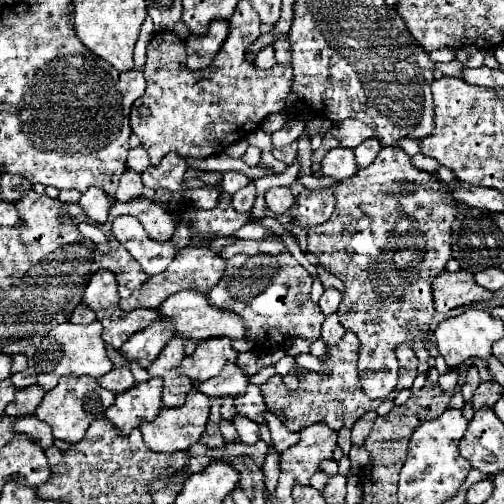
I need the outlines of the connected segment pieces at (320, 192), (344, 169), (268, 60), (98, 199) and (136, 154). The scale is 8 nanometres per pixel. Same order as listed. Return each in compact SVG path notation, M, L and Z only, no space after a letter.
M330 188L302 190L290 210L290 218L302 228L312 228L326 222L334 212L334 194Z
M342 146L332 148L322 162L322 172L324 172L324 176L332 176L336 180L344 180L344 178L356 174L358 166L356 166L356 158L354 158L354 150L342 148Z
M266 46L264 50L260 50L256 54L256 60L254 60L254 66L260 68L260 70L266 70L266 68L272 68L276 64L276 58L274 58L274 48L272 46Z
M90 186L82 198L80 198L80 206L84 210L84 214L92 220L92 222L98 222L98 224L104 224L106 218L108 218L108 210L110 206L116 202L116 198L108 198L108 194L104 194L104 190L100 188L94 188Z
M142 146L132 148L128 154L128 168L136 172L144 172L148 166L150 166L150 160L148 160L148 154L142 150Z

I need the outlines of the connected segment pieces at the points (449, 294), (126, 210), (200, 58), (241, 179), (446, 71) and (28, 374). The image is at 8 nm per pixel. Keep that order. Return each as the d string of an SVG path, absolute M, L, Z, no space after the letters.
M466 270L445 271L432 282L432 298L436 312L448 312L450 308L466 306L472 302L490 300L492 292L476 286L474 278Z
M134 198L130 202L116 202L110 210L110 218L116 218L120 214L130 214L134 218L140 220L140 224L146 228L150 240L156 240L156 242L168 242L172 236L174 236L174 230L176 230L176 224L178 224L178 218L174 212L168 212L164 210L158 202L154 200L148 200L148 198Z
M214 20L204 36L188 36L186 52L190 70L204 70L212 64L212 58L218 54L220 46L228 38L228 20Z
M226 172L224 178L222 178L222 188L224 188L226 194L234 196L240 188L248 186L248 182L250 182L250 180L248 180L244 174L240 174L240 172Z
M452 60L448 64L436 64L436 68L444 74L444 76L460 76L462 72L462 64L458 60Z
M28 368L28 370L20 372L20 374L14 374L10 380L12 380L12 384L20 390L20 388L26 388L26 386L30 386L30 384L36 384L36 374Z

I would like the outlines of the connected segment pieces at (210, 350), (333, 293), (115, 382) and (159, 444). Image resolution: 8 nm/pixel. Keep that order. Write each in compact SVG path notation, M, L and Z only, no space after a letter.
M212 338L202 340L196 346L196 352L182 360L180 374L188 376L192 382L208 380L224 368L226 362L236 362L238 352L232 348L230 338Z
M328 288L328 290L324 290L318 306L320 306L320 310L322 310L324 316L330 316L330 314L334 314L338 310L340 300L342 300L342 294L336 288Z
M128 366L122 368L114 368L108 374L104 374L100 380L100 386L104 386L106 390L112 390L114 394L120 394L124 390L130 390L134 386L134 376L130 372Z
M192 390L188 396L186 396L186 402L184 406L180 408L164 408L160 410L158 418L154 418L152 422L144 422L140 426L142 430L142 436L144 436L144 442L150 450L154 452L178 452L178 450L188 450L192 444L196 444L202 434L206 432L206 422L208 422L208 416L210 416L210 398L206 394L200 394L198 390Z

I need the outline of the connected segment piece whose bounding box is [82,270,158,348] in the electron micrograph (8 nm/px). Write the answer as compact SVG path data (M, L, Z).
M98 270L96 274L92 274L92 278L88 280L88 286L84 290L84 298L82 298L82 304L86 308L90 308L96 318L102 322L104 330L102 330L102 338L104 342L112 344L114 348L120 348L132 334L148 328L156 318L158 318L158 312L156 310L148 310L148 308L138 308L138 310L132 310L132 312L122 312L118 308L118 284L116 284L116 276L110 272L110 270Z

